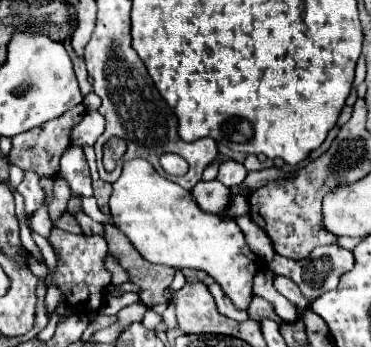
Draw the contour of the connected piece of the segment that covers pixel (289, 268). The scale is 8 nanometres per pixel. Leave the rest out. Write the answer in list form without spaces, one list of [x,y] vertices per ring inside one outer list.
[[[326,245],[326,247],[316,247],[306,259],[288,259],[288,257],[282,257],[282,255],[274,255],[272,263],[270,263],[270,269],[274,273],[280,273],[288,279],[292,279],[298,287],[300,287],[300,293],[312,303],[312,299],[318,299],[324,291],[332,291],[336,285],[338,285],[338,279],[342,273],[350,271],[354,267],[354,257],[352,257],[352,251],[348,249],[342,249],[340,245]]]

